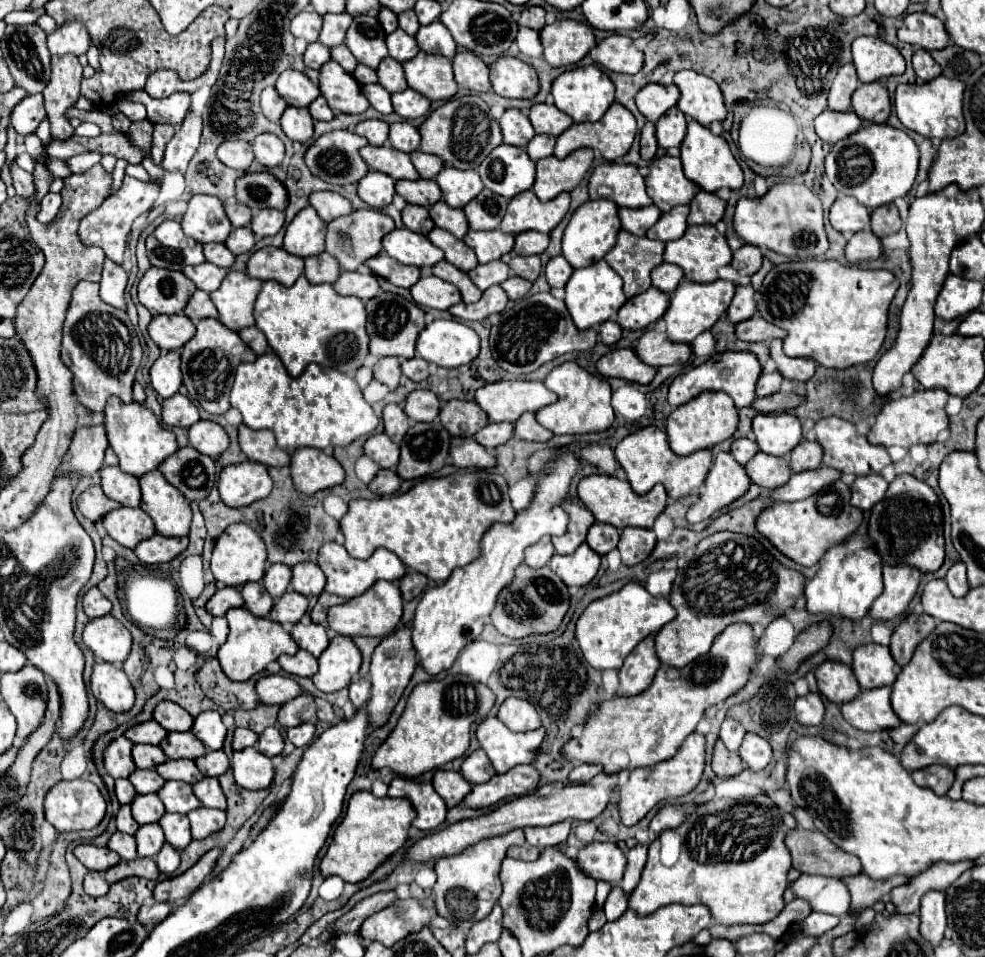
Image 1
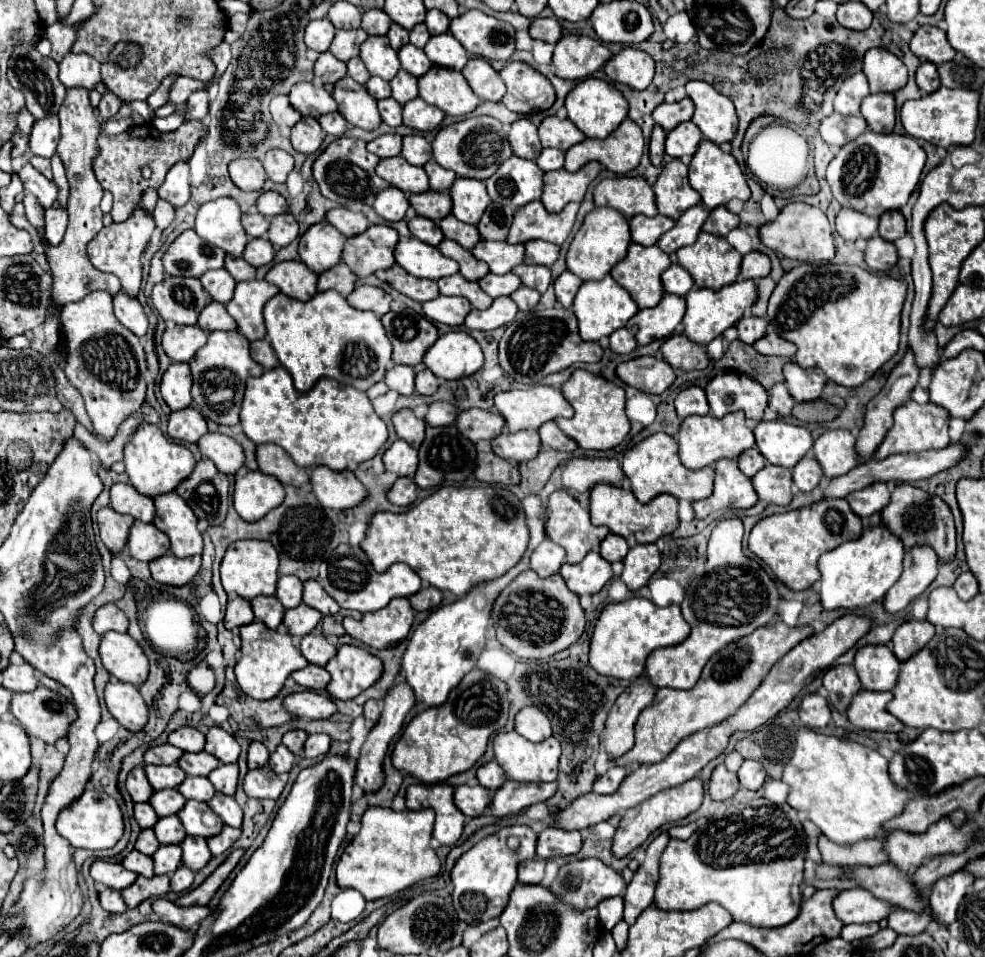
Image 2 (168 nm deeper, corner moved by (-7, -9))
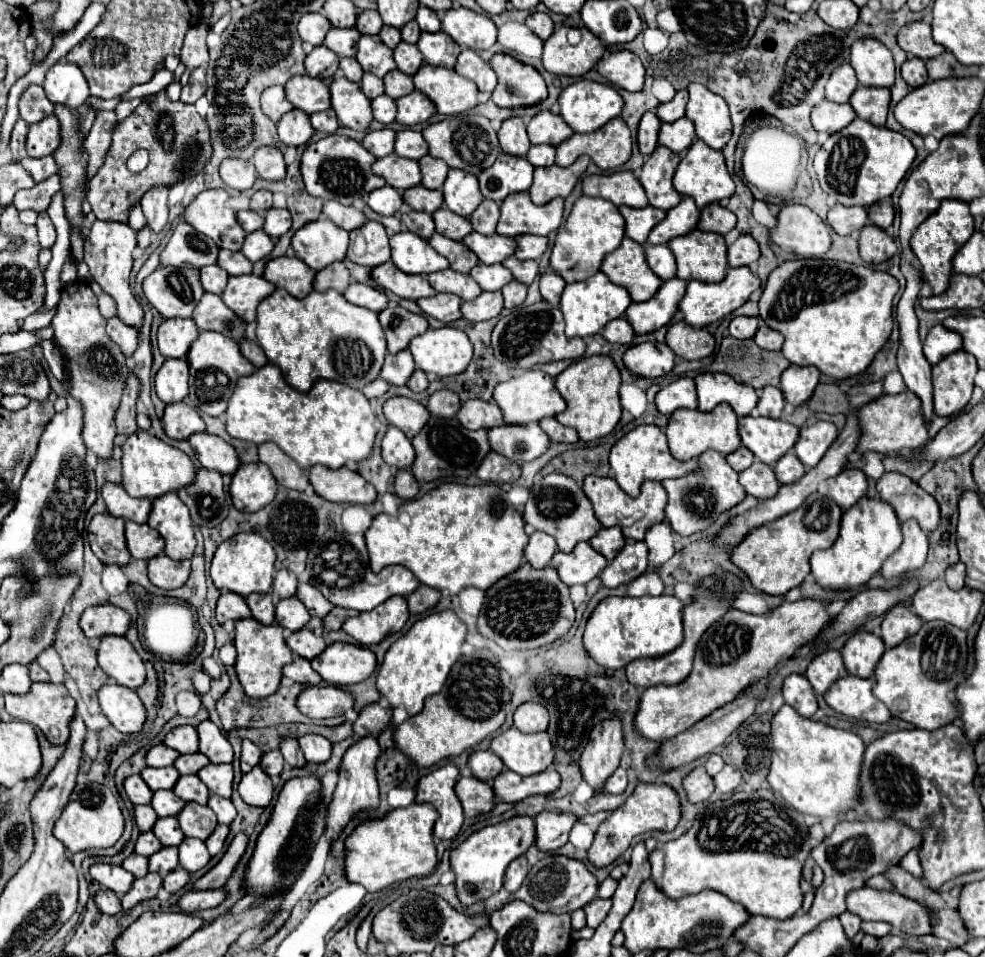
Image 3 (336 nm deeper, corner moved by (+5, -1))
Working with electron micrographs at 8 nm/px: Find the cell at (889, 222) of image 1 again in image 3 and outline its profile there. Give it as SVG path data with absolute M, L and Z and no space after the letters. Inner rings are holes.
M884 199L882 203L876 203L874 207L868 209L868 217L874 225L882 227L882 229L888 229L894 221L894 205L890 199Z

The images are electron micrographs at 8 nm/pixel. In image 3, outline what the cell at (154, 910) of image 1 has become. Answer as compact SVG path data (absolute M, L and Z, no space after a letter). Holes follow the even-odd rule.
M208 889L208 891L186 891L178 905L184 913L196 913L202 909L212 909L218 907L226 899L224 889Z

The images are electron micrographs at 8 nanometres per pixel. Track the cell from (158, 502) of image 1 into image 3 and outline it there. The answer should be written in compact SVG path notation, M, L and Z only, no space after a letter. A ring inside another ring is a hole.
M164 495L152 503L152 513L148 525L156 529L166 541L166 555L170 559L182 561L194 555L196 537L188 507L178 499L178 495Z

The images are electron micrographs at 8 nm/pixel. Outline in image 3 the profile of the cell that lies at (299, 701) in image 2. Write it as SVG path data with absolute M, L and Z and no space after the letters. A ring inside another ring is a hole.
M336 685L306 687L298 697L298 709L312 719L340 717L354 707L354 697Z

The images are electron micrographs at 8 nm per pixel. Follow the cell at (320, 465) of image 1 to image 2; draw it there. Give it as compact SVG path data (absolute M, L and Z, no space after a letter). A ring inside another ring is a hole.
M314 467L310 471L312 491L328 509L348 509L358 505L366 497L364 485L354 477L352 471L330 471L328 467Z

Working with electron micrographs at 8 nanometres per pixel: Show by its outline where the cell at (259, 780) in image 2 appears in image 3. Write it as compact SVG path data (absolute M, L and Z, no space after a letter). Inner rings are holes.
M254 767L250 773L242 777L238 793L252 807L268 807L274 795L274 787L270 777L262 771L262 767Z

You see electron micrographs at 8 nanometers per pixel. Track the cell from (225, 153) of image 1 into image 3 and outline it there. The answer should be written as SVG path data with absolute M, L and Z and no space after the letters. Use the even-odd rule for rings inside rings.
M224 159L220 165L220 177L228 187L238 191L248 191L256 181L256 169L252 161Z

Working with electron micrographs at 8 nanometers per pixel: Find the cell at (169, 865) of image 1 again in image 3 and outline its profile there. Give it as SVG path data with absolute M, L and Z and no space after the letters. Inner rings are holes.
M178 867L178 871L170 871L170 875L164 877L164 889L166 889L168 893L178 893L180 889L186 887L188 879L190 879L188 871L182 869L182 867Z

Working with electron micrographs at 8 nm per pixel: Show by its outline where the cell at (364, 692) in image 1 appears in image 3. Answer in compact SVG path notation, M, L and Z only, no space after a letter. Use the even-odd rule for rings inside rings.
M372 703L362 709L358 719L354 721L354 733L358 737L380 737L380 733L390 725L392 711L380 707L378 703Z

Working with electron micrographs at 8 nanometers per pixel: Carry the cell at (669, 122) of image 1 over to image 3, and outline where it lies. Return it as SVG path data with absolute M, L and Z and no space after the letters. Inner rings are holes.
M682 117L674 123L662 123L658 143L672 149L674 153L684 153L694 143L694 123Z

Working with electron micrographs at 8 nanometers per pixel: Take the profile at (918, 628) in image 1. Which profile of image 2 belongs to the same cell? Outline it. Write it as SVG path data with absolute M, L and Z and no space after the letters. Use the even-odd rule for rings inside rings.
M906 621L900 625L892 637L894 655L900 661L916 655L934 637L934 625L928 621Z

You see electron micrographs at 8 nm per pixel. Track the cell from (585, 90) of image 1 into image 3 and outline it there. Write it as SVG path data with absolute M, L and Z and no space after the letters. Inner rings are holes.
M580 79L560 93L560 115L576 133L592 133L618 117L624 101L604 83Z

